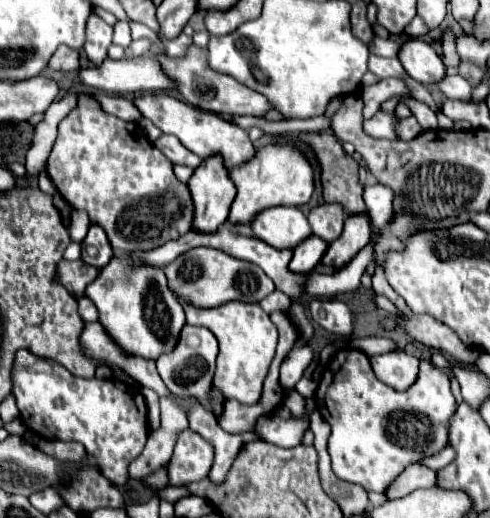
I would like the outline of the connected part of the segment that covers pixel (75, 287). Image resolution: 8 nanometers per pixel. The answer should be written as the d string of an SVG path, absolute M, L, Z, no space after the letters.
M60 261L58 267L58 279L60 283L74 295L74 297L82 297L84 295L84 287L98 275L98 271L94 267L88 267L84 261Z

